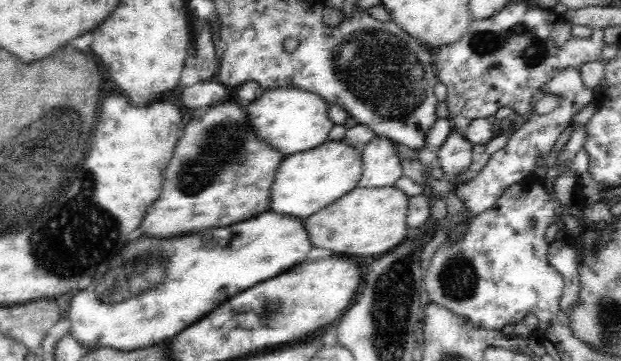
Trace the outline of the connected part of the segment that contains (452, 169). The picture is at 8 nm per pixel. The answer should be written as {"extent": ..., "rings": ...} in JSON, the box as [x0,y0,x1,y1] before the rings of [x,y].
{"extent":[436,130,473,179],"rings":[[[454,130],[441,147],[436,163],[443,170],[444,175],[453,179],[465,173],[471,167],[473,160],[473,147]]]}

